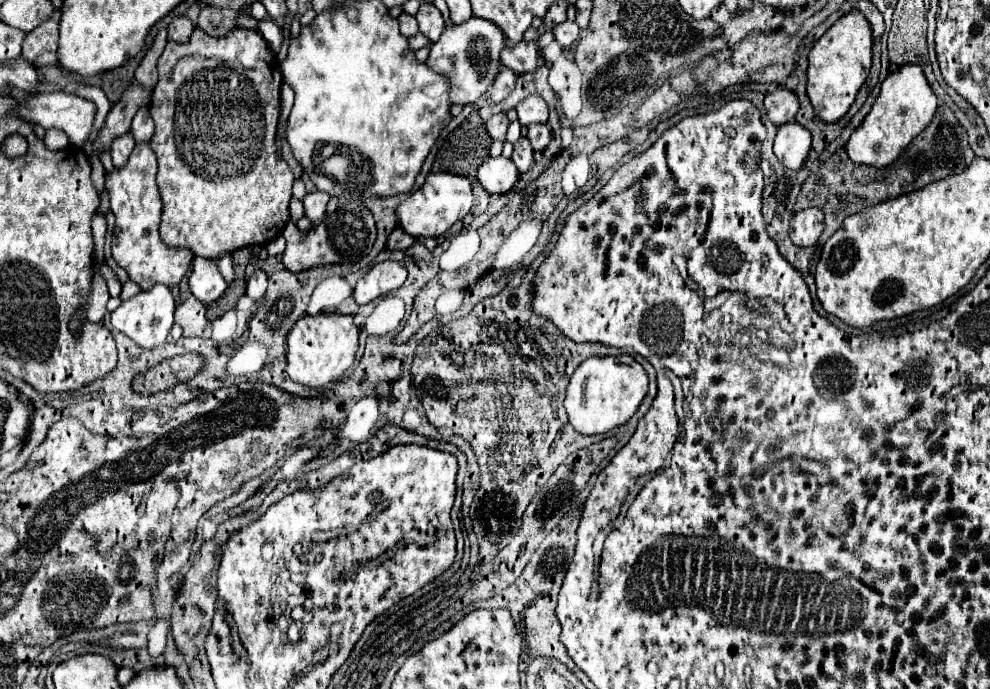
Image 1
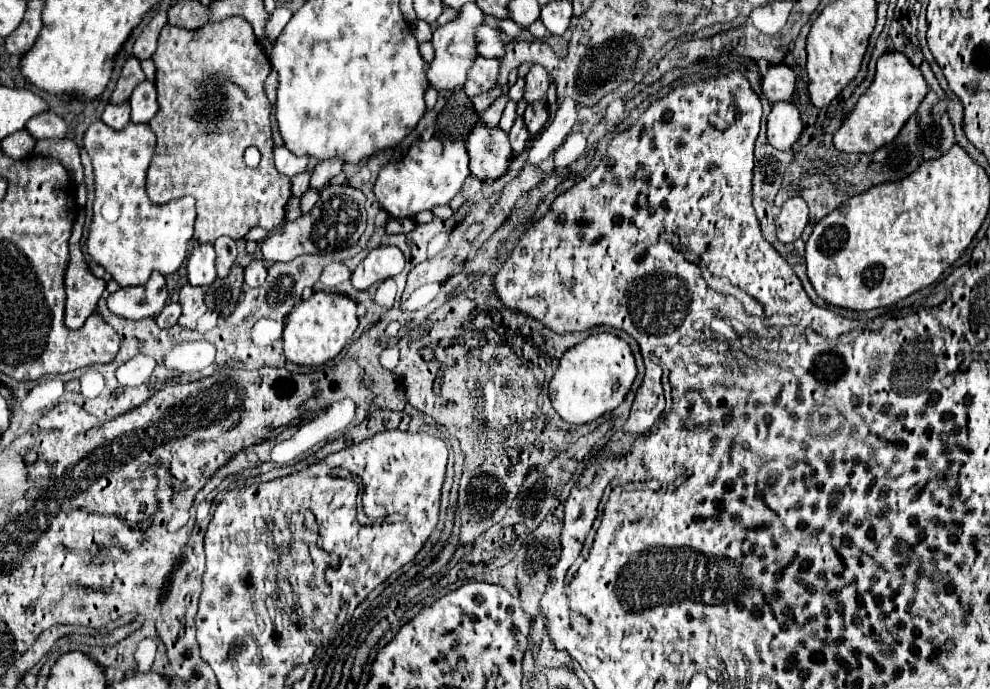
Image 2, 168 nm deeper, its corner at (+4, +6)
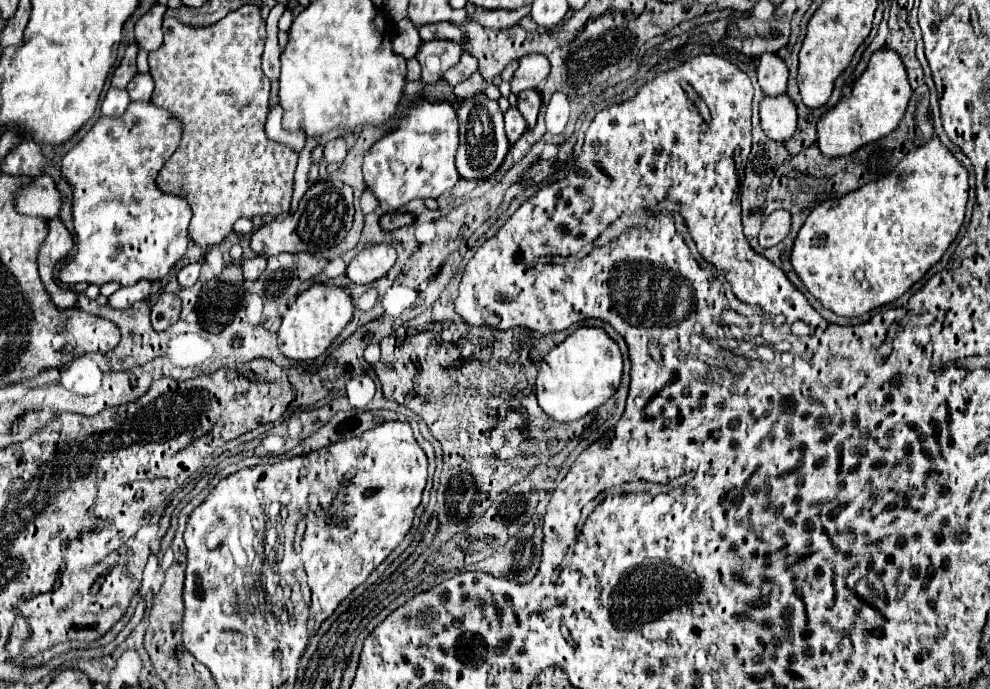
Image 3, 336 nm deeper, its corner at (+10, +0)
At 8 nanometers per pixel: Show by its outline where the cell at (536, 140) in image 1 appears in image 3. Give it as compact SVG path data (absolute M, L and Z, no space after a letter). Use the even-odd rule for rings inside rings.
M526 90L526 92L522 92L518 96L518 110L524 116L528 128L534 128L536 126L536 118L538 118L540 106L542 106L542 98L534 90Z

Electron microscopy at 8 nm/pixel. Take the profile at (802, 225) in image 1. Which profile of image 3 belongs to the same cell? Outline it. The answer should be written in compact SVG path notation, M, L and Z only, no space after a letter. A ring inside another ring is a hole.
M776 210L770 216L766 216L764 224L762 224L760 238L758 238L760 244L762 244L762 248L770 248L770 246L780 244L790 234L790 228L792 228L792 216L790 216L790 212Z

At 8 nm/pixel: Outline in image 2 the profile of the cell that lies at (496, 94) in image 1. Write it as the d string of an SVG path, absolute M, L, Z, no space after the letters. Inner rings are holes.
M478 56L472 70L468 72L468 82L464 84L464 92L468 94L468 98L472 98L474 94L488 92L492 86L496 86L498 68L500 68L500 62L496 58Z

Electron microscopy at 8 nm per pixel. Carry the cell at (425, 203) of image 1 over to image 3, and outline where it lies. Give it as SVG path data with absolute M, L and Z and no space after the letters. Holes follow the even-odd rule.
M422 102L402 112L396 130L378 140L364 156L364 182L380 204L398 212L408 202L420 198L440 198L460 180L456 170L458 116L454 106Z

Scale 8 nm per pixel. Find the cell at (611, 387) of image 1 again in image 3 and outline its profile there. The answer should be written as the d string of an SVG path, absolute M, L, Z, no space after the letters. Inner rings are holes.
M578 328L540 364L536 398L540 408L558 422L574 422L608 402L622 382L622 354L602 328Z

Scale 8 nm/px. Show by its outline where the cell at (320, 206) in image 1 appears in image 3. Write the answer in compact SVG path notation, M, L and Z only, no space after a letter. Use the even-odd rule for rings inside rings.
M330 140L326 146L324 146L324 162L326 164L342 164L344 158L346 158L346 140Z

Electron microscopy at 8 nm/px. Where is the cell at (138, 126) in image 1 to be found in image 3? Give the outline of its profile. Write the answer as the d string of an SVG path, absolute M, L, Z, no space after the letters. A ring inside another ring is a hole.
M136 74L126 90L128 90L130 100L134 100L134 102L150 102L152 90L154 90L152 76L150 74Z

